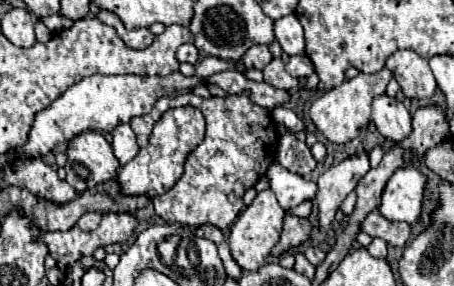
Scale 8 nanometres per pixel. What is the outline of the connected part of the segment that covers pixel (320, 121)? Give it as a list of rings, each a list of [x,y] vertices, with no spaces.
[[[384,67],[378,73],[358,73],[354,79],[346,79],[342,85],[326,91],[322,97],[318,97],[310,107],[310,119],[316,125],[316,129],[332,143],[348,143],[370,123],[372,117],[372,101],[386,91],[386,85],[390,83],[392,73]]]

